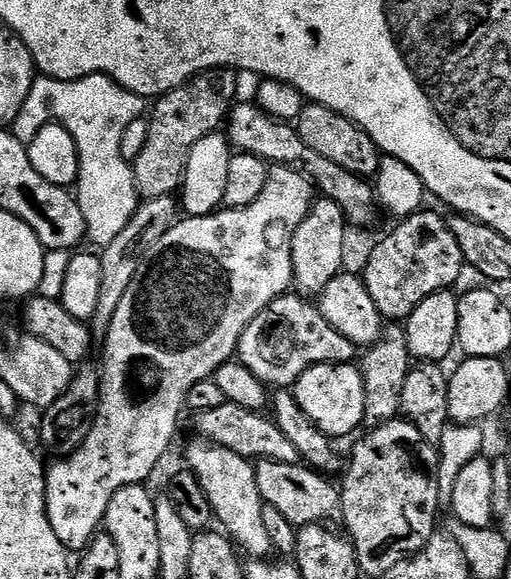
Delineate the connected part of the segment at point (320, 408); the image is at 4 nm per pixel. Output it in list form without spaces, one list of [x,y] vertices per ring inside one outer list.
[[[325,362],[319,366],[310,366],[308,372],[304,372],[304,376],[294,383],[292,393],[296,404],[304,408],[308,420],[312,420],[312,424],[316,424],[316,428],[331,440],[348,437],[358,425],[361,427],[366,421],[364,380],[357,365]]]

